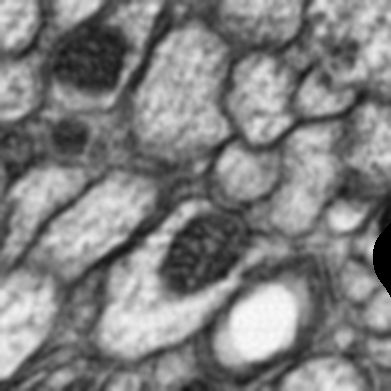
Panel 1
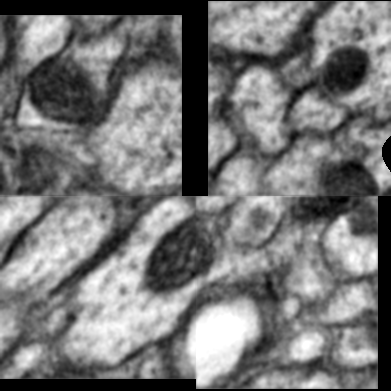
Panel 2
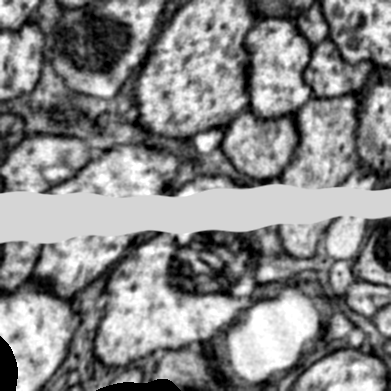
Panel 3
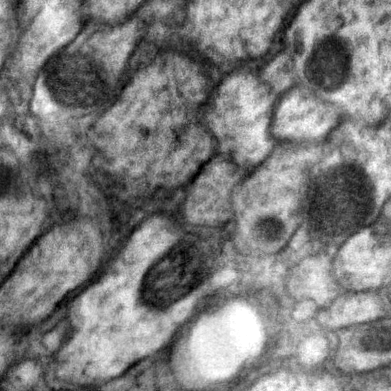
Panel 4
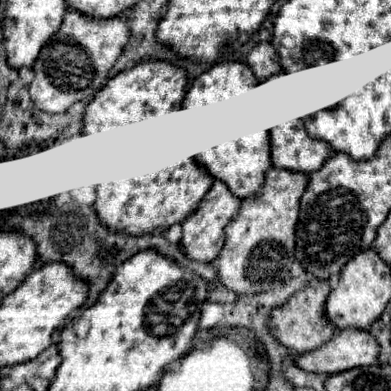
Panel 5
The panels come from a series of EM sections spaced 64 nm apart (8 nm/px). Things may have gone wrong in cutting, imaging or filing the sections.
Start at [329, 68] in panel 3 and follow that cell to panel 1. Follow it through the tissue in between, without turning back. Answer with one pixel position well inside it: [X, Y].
[316, 98]

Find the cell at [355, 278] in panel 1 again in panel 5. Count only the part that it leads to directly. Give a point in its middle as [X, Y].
[304, 323]

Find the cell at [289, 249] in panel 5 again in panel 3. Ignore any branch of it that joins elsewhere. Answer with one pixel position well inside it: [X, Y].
[327, 130]

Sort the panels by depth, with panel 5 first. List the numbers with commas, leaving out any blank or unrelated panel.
5, 4, 2, 1, 3

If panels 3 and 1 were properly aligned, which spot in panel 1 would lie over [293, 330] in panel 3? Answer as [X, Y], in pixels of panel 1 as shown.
[290, 315]

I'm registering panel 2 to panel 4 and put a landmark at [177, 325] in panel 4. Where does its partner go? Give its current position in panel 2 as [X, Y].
[176, 317]

